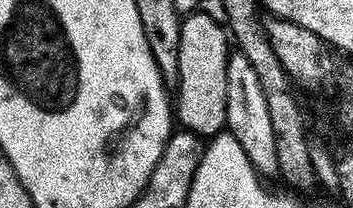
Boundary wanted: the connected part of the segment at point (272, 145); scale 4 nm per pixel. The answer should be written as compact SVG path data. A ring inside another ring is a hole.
M235 50L230 53L227 62L228 78L228 112L226 131L237 142L241 142L241 150L245 150L245 158L259 171L260 177L273 178L279 176L277 166L277 138L273 138L273 126L269 119L269 106L265 106L265 94L261 90L261 82L257 78L257 70L249 66L249 58Z

